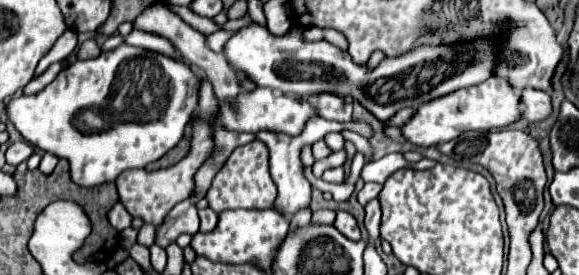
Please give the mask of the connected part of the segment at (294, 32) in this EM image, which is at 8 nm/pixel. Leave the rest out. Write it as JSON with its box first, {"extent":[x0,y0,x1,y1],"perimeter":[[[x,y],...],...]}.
{"extent":[224,22,496,122],"perimeter":[[[252,22],[244,28],[240,28],[238,32],[232,34],[232,38],[226,42],[224,46],[224,56],[230,64],[230,68],[234,68],[236,72],[240,72],[242,76],[246,76],[250,82],[254,82],[256,86],[266,86],[278,94],[290,94],[290,96],[312,96],[318,92],[338,92],[340,96],[352,96],[354,100],[360,100],[360,104],[364,108],[368,108],[378,120],[386,122],[390,120],[400,108],[406,106],[420,106],[424,102],[430,102],[434,98],[452,94],[456,90],[480,84],[484,80],[488,80],[492,76],[492,68],[494,68],[494,52],[490,52],[490,48],[496,48],[496,38],[484,38],[484,40],[476,40],[470,44],[454,44],[454,46],[434,46],[434,48],[416,48],[414,52],[406,52],[398,58],[390,58],[390,60],[382,60],[378,68],[374,68],[372,72],[366,72],[366,66],[356,66],[350,60],[348,52],[342,52],[340,48],[334,48],[334,44],[330,42],[304,42],[302,40],[302,28],[292,28],[288,34],[284,36],[274,36],[268,32],[266,26],[260,26],[258,22]]]}

